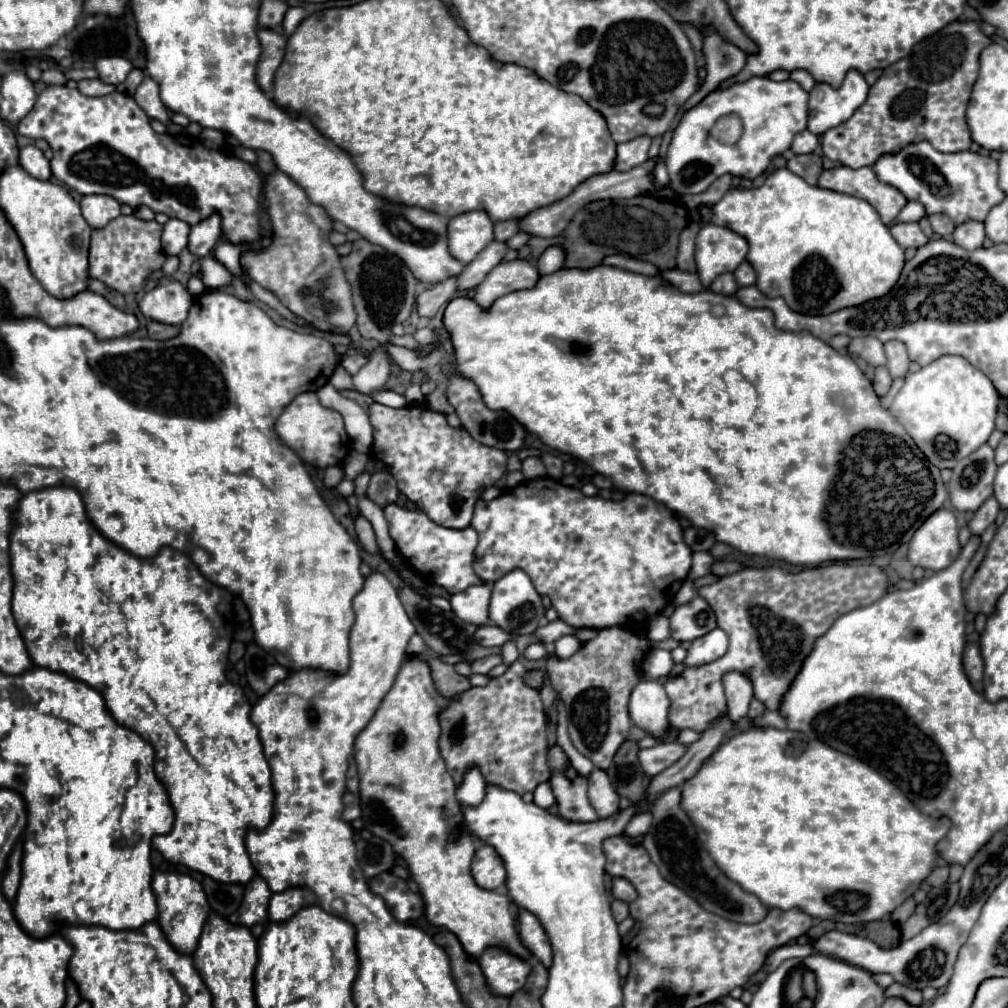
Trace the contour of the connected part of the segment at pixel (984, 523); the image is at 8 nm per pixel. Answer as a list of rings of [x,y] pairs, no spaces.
[[[991,496],[991,500],[987,500],[987,504],[983,504],[983,508],[979,508],[979,512],[975,512],[973,518],[969,520],[967,526],[969,526],[971,534],[973,536],[981,536],[987,530],[987,526],[991,526],[995,522],[997,514],[999,514],[999,504]]]

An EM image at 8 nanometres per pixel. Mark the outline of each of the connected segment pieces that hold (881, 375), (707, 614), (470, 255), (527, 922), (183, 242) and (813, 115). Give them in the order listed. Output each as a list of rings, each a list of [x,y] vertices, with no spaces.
[[[875,368],[875,380],[873,380],[873,390],[877,396],[887,394],[887,390],[891,388],[891,376],[887,372],[887,368]]]
[[[695,596],[689,604],[677,606],[669,622],[671,622],[671,638],[679,642],[691,642],[699,636],[705,636],[717,626],[711,606],[701,596]]]
[[[483,210],[459,214],[449,220],[449,248],[451,254],[469,264],[493,238],[493,220]]]
[[[519,910],[519,914],[517,914],[517,930],[519,930],[521,944],[523,944],[545,968],[549,968],[551,962],[553,962],[553,952],[551,952],[549,938],[547,938],[543,926],[539,924],[539,920],[537,920],[531,912]]]
[[[169,218],[167,224],[163,226],[163,250],[167,254],[179,254],[187,244],[189,244],[189,230],[191,226],[185,220],[179,218]]]
[[[851,70],[841,88],[833,90],[829,84],[815,84],[809,92],[809,124],[807,130],[821,136],[829,128],[849,120],[851,114],[867,98],[869,86],[861,72]]]

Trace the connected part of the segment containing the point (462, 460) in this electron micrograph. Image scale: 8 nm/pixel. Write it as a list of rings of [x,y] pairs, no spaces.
[[[379,402],[369,406],[369,420],[373,424],[373,458],[385,464],[385,470],[397,480],[399,490],[423,510],[429,520],[439,526],[451,530],[463,530],[471,526],[471,518],[475,512],[477,502],[481,500],[481,492],[489,486],[495,486],[501,476],[507,472],[507,454],[499,448],[485,446],[471,438],[465,428],[449,426],[445,414],[435,412],[423,406],[403,406],[403,408],[389,408]]]

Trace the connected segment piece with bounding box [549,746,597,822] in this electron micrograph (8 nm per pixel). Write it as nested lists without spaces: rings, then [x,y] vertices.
[[[559,746],[549,750],[549,764],[551,764],[551,786],[555,788],[557,810],[559,816],[571,822],[595,822],[597,812],[589,804],[587,798],[587,778],[579,776],[573,782],[563,776],[567,756]]]

